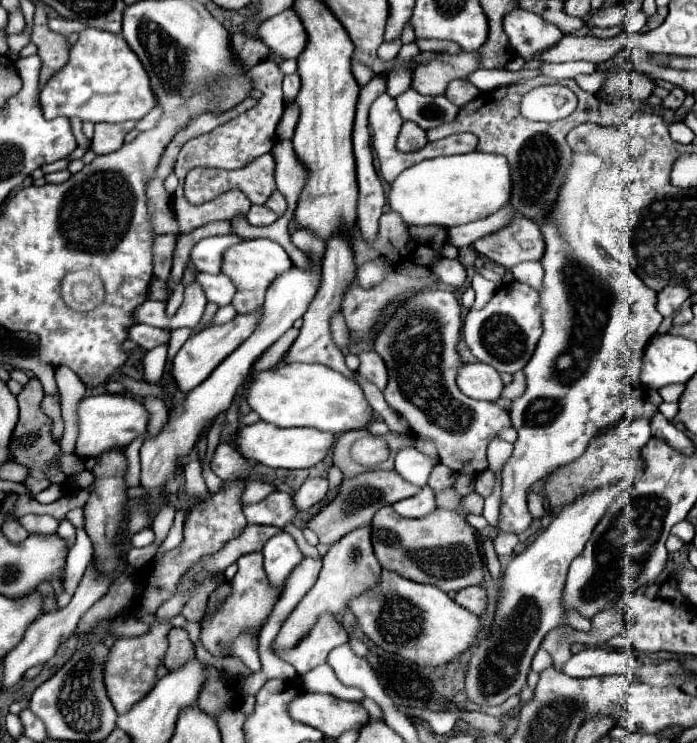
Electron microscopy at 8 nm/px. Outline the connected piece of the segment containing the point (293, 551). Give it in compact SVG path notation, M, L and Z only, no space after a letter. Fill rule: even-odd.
M286 531L274 535L262 549L264 553L264 569L268 575L270 585L282 595L286 587L286 579L290 577L292 569L298 567L304 559L298 543Z

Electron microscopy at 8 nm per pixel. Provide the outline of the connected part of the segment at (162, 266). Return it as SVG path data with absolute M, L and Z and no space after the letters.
M166 233L166 235L156 235L154 237L154 277L168 281L170 269L172 269L172 251L176 245L176 235Z

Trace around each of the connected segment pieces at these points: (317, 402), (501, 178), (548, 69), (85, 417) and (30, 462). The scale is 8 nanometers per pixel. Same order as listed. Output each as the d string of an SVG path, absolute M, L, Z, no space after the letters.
M290 363L260 371L248 389L248 405L262 421L278 427L316 427L332 433L346 433L352 429L366 429L372 421L372 407L360 385L322 363Z
M472 151L464 155L426 159L402 171L392 183L388 203L408 225L454 227L484 219L508 205L510 189L512 177L506 157Z
M572 61L572 63L542 63L538 69L542 75L554 79L574 79L580 73L594 73L596 65L588 61Z
M92 395L80 401L80 435L78 435L78 457L98 457L108 449L124 449L134 439L146 435L146 409L140 401L126 395Z
M34 377L30 379L24 389L18 393L18 407L20 407L20 419L14 427L14 433L12 433L12 441L10 441L10 461L14 463L20 463L28 469L30 477L22 483L26 487L26 491L30 495L36 495L40 493L42 489L46 489L50 483L46 479L46 471L48 471L48 465L54 461L54 459L60 459L60 467L62 471L70 477L70 475L76 475L80 471L84 471L84 463L74 457L74 455L68 455L68 457L58 457L60 455L60 447L58 443L54 443L52 439L52 419L42 411L40 403L42 403L42 397L44 397L44 391L42 391L42 383Z

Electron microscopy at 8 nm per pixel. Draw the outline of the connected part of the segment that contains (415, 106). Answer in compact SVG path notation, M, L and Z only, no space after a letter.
M408 89L402 95L398 95L396 103L404 121L414 121L426 131L442 123L454 121L454 117L458 115L458 107L452 105L444 95L420 95L414 89Z

